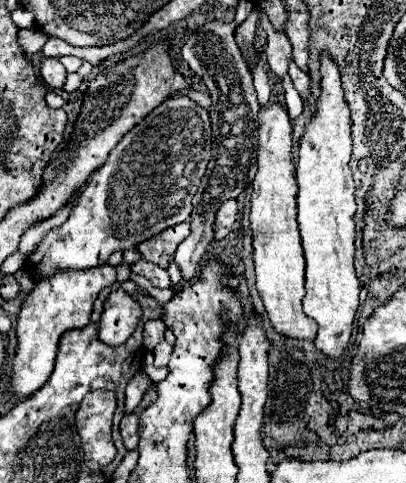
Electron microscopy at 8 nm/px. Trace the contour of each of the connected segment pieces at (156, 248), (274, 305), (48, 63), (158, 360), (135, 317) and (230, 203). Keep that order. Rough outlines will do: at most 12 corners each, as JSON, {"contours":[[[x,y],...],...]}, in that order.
{"contours":[[[189,222],[167,228],[137,246],[143,260],[167,270]],[[287,108],[259,110],[251,228],[277,332],[315,340]],[[45,58],[41,78],[49,88],[63,90],[65,72],[57,58]],[[157,344],[153,350],[157,368],[167,366],[173,346]],[[123,290],[105,300],[99,338],[119,346],[135,332],[141,306]],[[237,200],[215,214],[215,240],[223,240],[235,222]]]}

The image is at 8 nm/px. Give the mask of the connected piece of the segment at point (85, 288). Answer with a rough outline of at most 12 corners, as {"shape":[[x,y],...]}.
{"shape":[[115,268],[55,272],[17,314],[11,392],[51,376],[59,338],[89,324]]}

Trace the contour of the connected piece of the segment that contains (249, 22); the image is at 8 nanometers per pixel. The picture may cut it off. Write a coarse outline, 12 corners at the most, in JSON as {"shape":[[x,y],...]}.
{"shape":[[252,9],[236,28],[240,49],[254,46],[259,12]]}

